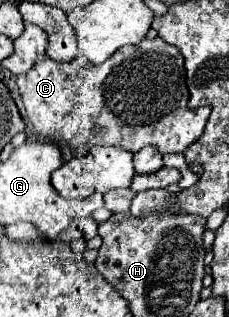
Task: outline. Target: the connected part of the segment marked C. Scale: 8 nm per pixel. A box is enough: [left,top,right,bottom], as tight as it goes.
[16,38,210,158]

